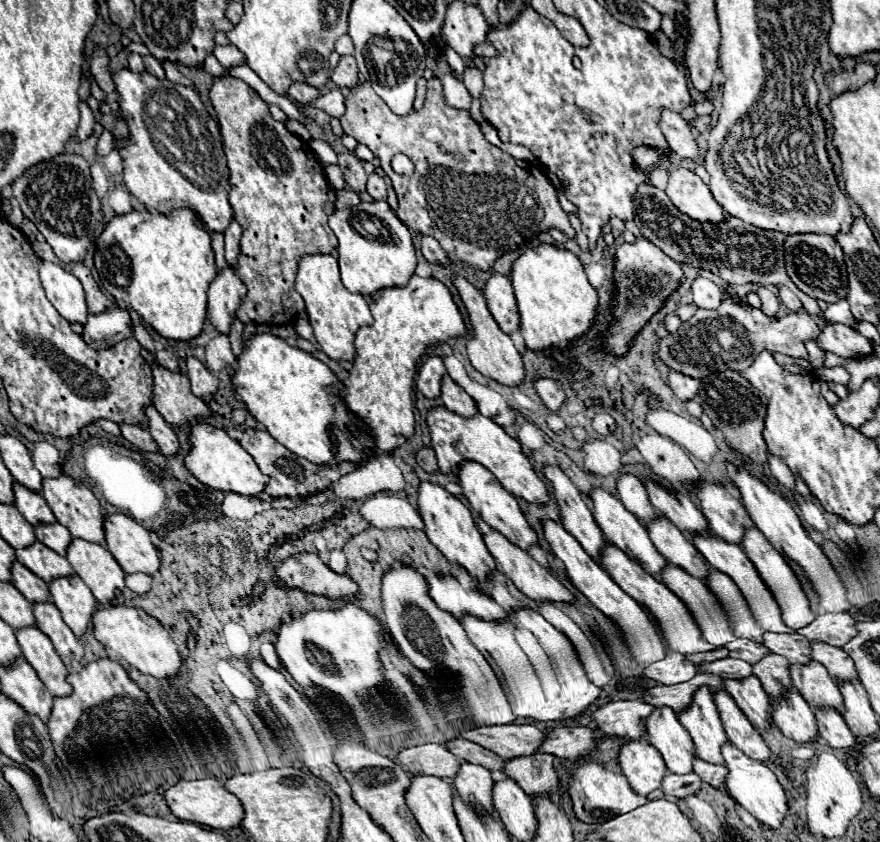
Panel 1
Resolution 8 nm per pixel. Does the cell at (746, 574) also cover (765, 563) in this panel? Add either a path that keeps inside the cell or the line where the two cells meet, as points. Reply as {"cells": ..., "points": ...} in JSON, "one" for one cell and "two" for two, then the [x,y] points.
{"cells":"two","points":[[740,545],[752,561],[752,564],[756,566],[758,574],[760,574],[766,586],[772,591],[776,602],[778,602]]}

